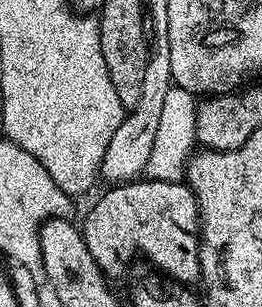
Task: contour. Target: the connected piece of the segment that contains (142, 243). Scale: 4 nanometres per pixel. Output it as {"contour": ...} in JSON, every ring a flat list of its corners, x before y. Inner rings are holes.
{"contour":[[141,177,108,189,94,201,93,208,85,215,85,223,80,224,87,249,91,249,91,257,95,257,106,276,119,274,121,259,129,259,141,250,158,267,154,268,172,282,182,285,198,282,201,279,201,211,188,182]]}

